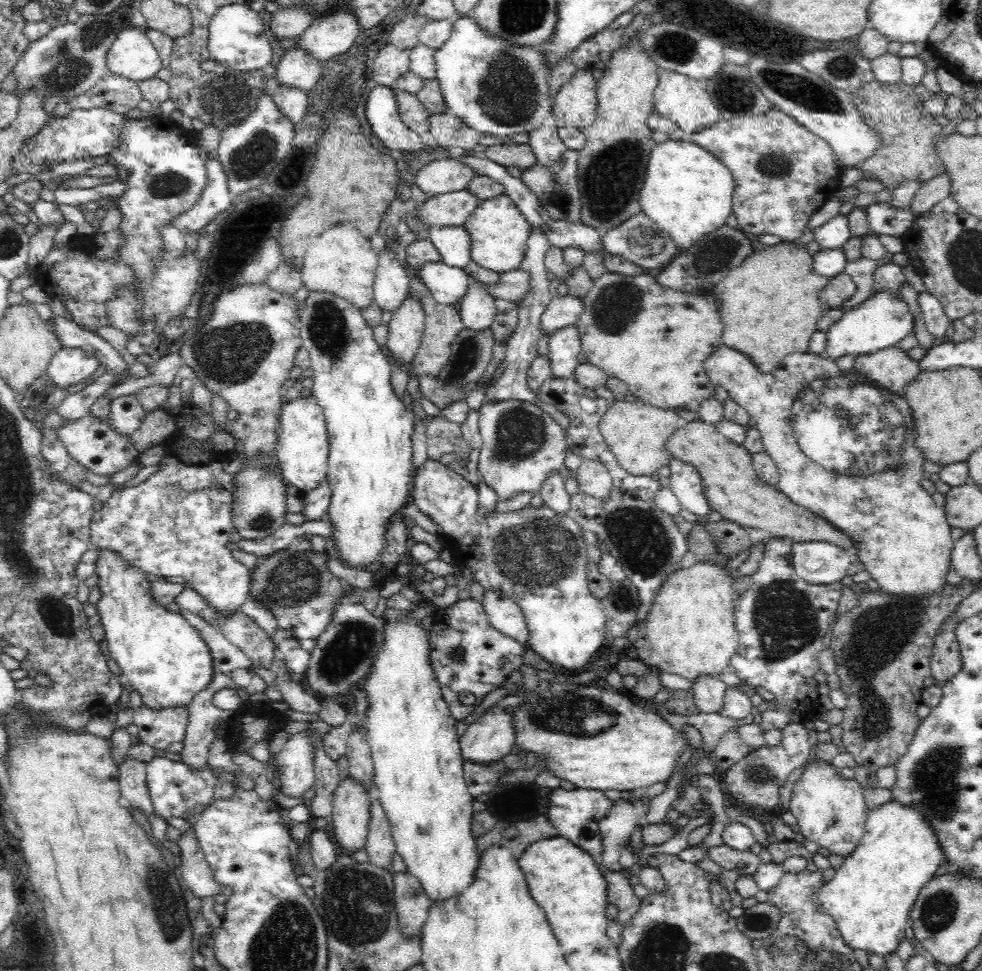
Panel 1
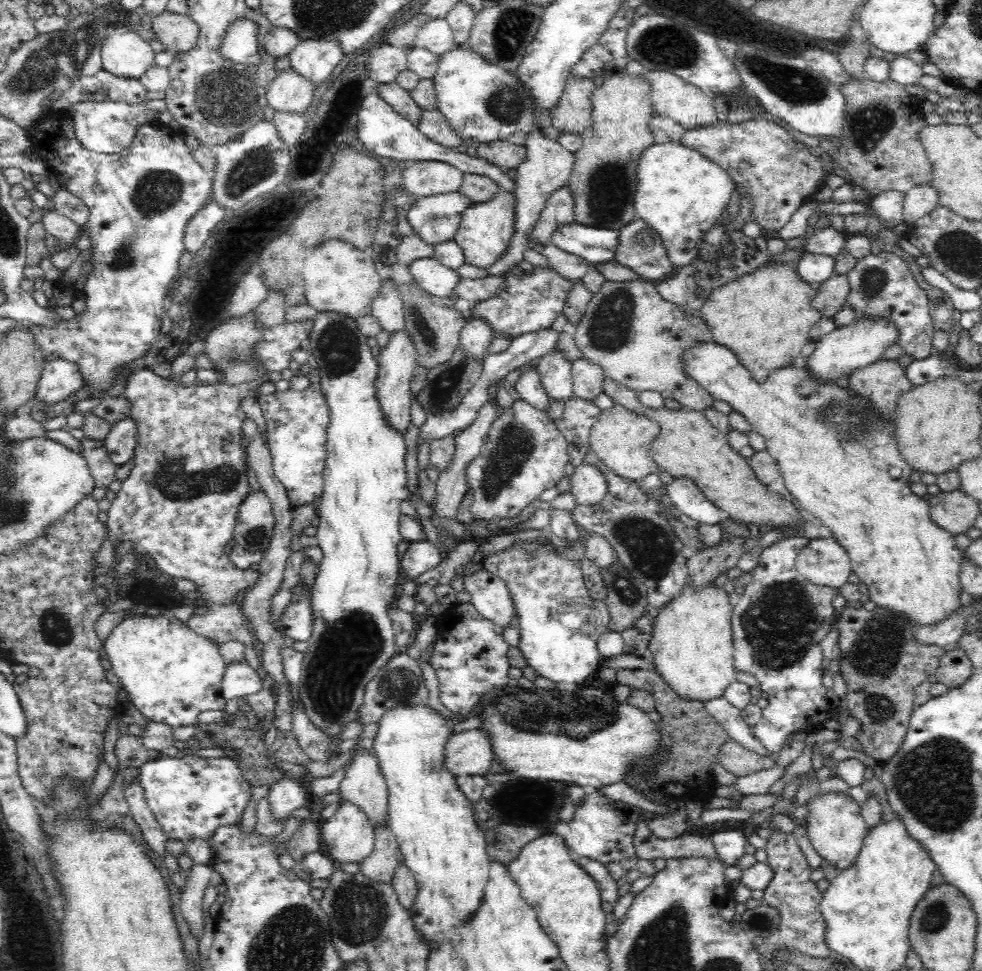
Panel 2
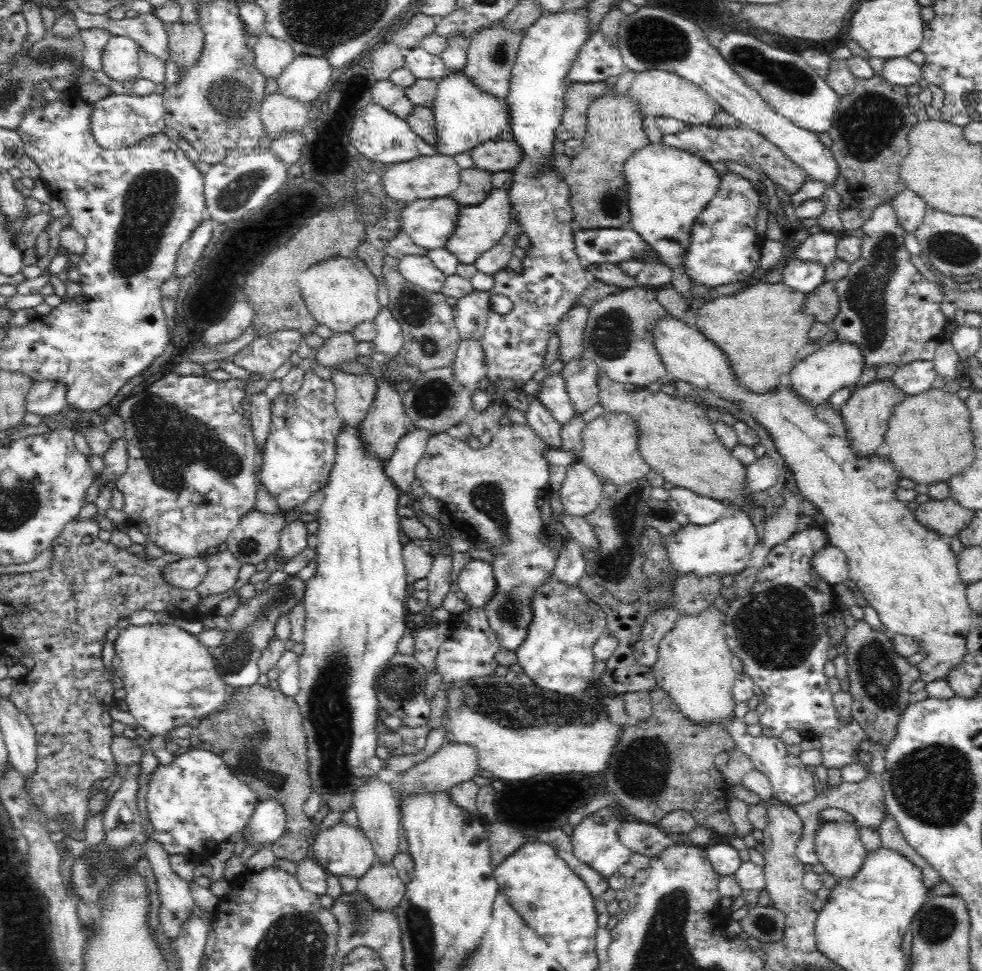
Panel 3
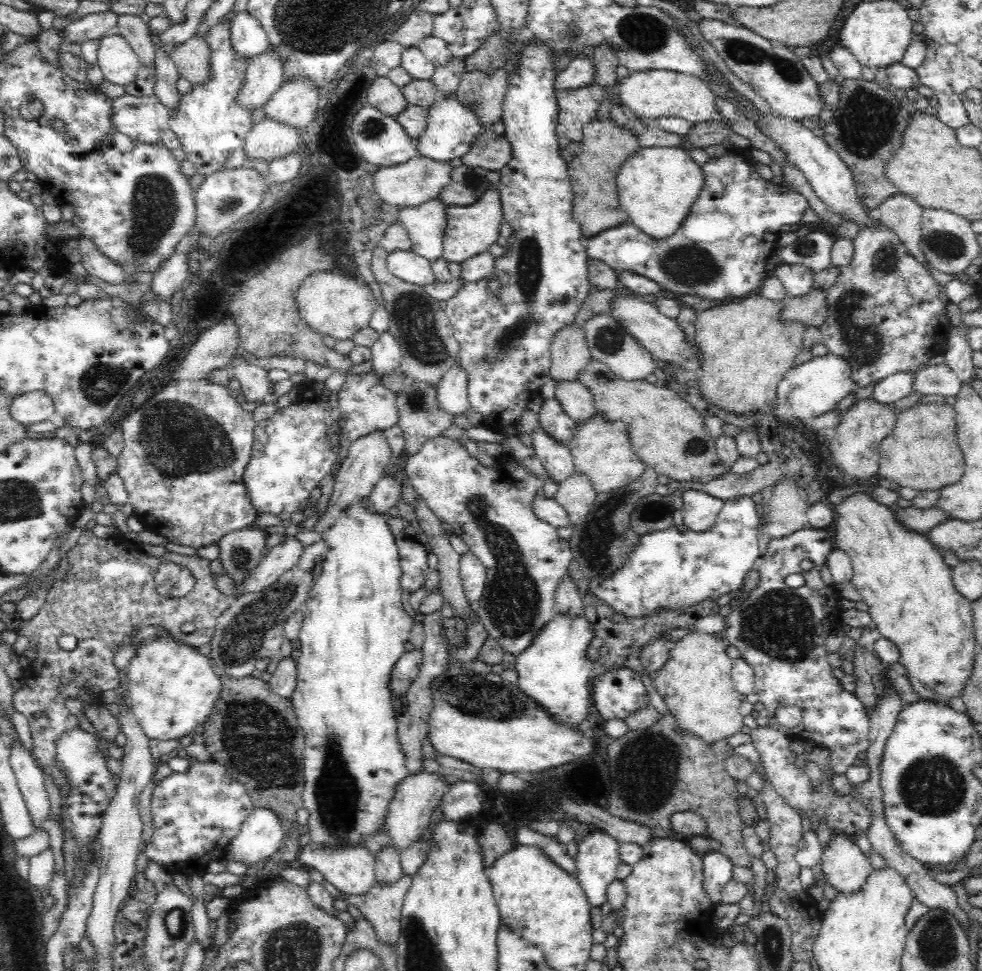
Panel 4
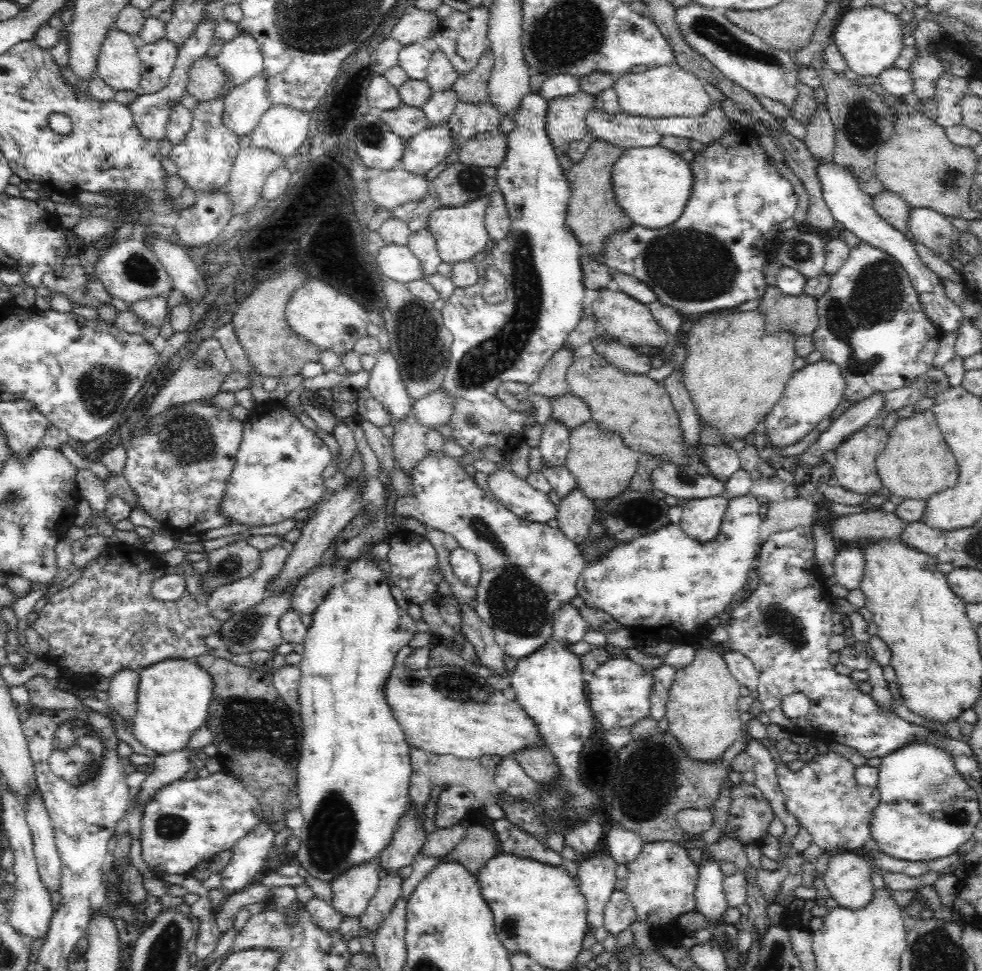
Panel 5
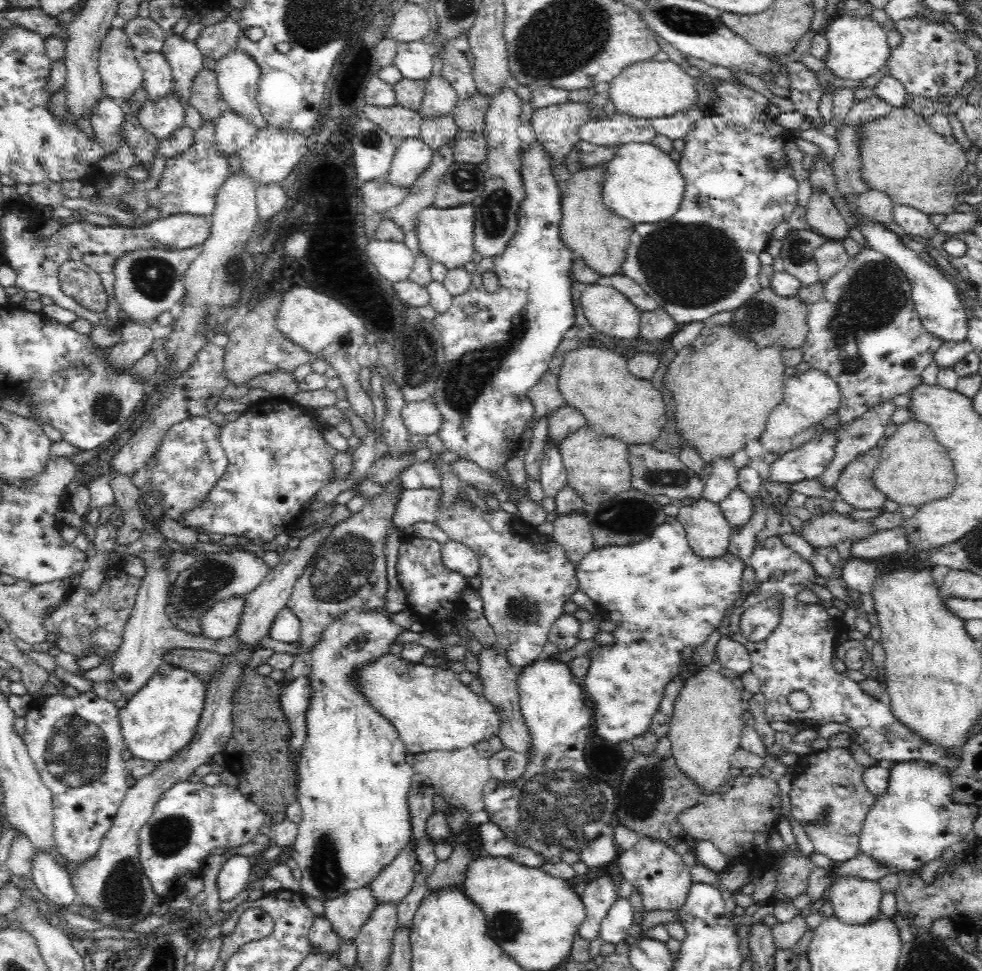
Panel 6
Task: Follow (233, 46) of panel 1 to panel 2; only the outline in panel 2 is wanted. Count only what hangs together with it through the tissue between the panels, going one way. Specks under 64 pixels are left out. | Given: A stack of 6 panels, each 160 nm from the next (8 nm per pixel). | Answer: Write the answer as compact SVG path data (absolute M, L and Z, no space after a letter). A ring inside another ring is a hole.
M236 18L220 40L220 57L232 63L259 63L263 51L258 43L258 26L249 18Z

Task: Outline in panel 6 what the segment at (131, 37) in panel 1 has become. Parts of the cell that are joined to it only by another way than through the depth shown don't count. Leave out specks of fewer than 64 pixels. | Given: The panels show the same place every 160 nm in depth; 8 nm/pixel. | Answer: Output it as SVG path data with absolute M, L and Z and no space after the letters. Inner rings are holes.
M112 27L103 38L97 69L108 97L120 101L143 86L143 70L134 50L125 29Z

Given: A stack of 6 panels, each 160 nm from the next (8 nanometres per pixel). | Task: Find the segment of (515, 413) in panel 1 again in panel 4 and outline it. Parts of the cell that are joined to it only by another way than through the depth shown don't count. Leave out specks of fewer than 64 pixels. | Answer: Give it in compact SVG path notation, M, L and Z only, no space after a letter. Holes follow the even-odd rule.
M440 435L424 442L403 468L420 499L440 520L450 524L452 534L459 536L483 562L487 574L486 589L478 603L477 615L484 623L489 638L500 645L504 653L515 656L527 649L541 629L553 620L556 586L559 586L573 558L569 541L562 536L558 538L558 532L552 532L554 527L542 522L533 513L531 504L545 482L520 461L511 456L497 456L497 463L487 466L470 455L460 441Z

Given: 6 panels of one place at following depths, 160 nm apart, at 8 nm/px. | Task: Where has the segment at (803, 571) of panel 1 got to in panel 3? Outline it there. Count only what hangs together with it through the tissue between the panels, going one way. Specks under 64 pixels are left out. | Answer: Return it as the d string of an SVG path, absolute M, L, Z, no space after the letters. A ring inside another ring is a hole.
M826 544L812 554L811 566L812 571L832 587L849 578L846 555L832 544Z

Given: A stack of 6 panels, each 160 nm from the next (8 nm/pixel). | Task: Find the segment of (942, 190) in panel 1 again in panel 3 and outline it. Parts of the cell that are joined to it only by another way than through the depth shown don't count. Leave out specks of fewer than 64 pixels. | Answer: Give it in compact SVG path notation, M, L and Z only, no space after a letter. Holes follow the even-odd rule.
M909 189L900 192L891 202L901 228L905 232L914 233L923 221L928 203Z

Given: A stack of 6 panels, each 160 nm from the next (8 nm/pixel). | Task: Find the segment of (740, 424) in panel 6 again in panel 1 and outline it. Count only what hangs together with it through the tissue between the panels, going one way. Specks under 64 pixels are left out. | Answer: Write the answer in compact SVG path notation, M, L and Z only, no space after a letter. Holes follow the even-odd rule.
M781 241L752 253L738 269L715 284L710 293L717 299L717 310L724 323L723 344L744 353L760 372L766 374L775 369L787 354L808 351L810 339L817 331L817 322L831 309L819 299L819 292L828 284L829 278L812 269L814 255L808 253L807 244Z

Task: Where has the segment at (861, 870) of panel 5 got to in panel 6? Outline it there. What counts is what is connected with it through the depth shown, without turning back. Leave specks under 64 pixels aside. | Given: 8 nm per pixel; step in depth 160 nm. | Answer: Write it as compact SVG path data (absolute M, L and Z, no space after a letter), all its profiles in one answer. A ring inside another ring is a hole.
M830 875L826 897L832 902L834 915L846 923L867 922L879 912L883 889L879 882L857 876Z

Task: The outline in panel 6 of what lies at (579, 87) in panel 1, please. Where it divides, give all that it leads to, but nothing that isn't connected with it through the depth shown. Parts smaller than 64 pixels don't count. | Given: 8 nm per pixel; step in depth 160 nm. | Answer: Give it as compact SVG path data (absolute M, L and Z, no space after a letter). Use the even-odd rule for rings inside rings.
M568 100L534 110L531 120L536 139L550 155L550 165L564 164L576 143L579 129L590 119L587 103Z

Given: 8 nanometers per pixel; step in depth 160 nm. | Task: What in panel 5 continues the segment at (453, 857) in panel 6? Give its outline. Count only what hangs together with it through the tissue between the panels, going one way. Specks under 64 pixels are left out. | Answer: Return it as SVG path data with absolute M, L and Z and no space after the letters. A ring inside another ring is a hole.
M472 826L465 829L466 836L442 859L455 860L463 864L468 872L477 872L488 862L500 854L499 841L493 830L485 826Z

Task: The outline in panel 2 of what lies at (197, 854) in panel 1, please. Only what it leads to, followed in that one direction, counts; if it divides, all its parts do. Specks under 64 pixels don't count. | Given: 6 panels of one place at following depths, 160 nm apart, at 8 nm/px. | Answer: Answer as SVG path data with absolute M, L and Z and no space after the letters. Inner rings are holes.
M193 863L186 871L186 883L181 892L180 910L184 920L192 926L193 936L201 936L204 930L202 901L210 885L212 870L208 864Z

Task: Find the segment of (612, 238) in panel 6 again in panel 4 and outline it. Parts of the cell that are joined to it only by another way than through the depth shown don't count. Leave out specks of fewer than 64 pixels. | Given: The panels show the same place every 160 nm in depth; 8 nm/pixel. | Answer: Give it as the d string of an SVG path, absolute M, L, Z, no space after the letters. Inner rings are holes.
M595 119L584 126L583 150L567 164L567 174L574 194L573 217L580 224L582 236L590 238L602 230L629 222L628 214L619 204L616 178L622 164L640 150L636 135L622 124Z

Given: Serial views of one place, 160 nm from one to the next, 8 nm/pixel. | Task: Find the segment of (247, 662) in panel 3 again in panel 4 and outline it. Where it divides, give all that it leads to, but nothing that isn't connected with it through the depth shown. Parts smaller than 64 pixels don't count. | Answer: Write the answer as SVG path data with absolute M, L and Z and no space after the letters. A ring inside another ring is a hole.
M324 539L306 546L296 566L284 572L268 588L262 588L258 592L246 592L242 597L231 601L229 608L218 618L213 638L209 643L212 650L208 657L220 679L222 676L250 678L256 669L256 662L268 656L272 658L274 666L279 664L286 620L294 612L303 610L308 591L314 582L312 566L324 560L324 552Z

